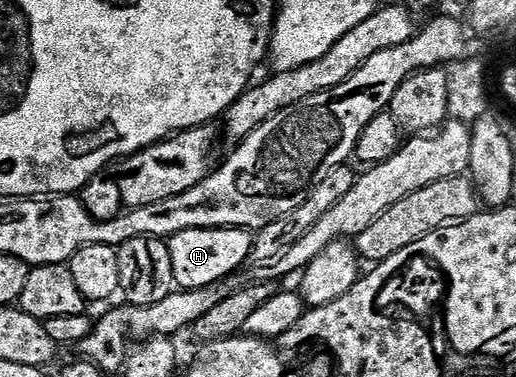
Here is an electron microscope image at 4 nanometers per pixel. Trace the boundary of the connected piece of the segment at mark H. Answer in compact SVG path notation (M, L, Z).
M199 228L182 230L182 234L168 237L166 243L170 250L170 266L174 266L176 288L205 288L229 279L231 272L248 264L254 236L247 228Z

